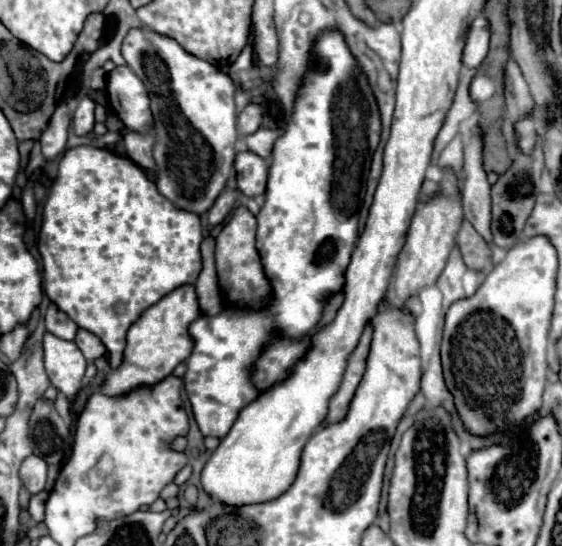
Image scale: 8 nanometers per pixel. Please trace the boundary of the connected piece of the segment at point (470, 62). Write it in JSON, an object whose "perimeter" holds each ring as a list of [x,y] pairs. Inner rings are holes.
{"perimeter":[[[477,16],[471,30],[469,30],[467,46],[463,50],[463,64],[465,66],[477,68],[483,62],[483,58],[487,56],[487,50],[489,50],[489,36],[491,36],[491,30],[489,30],[487,18]]]}

